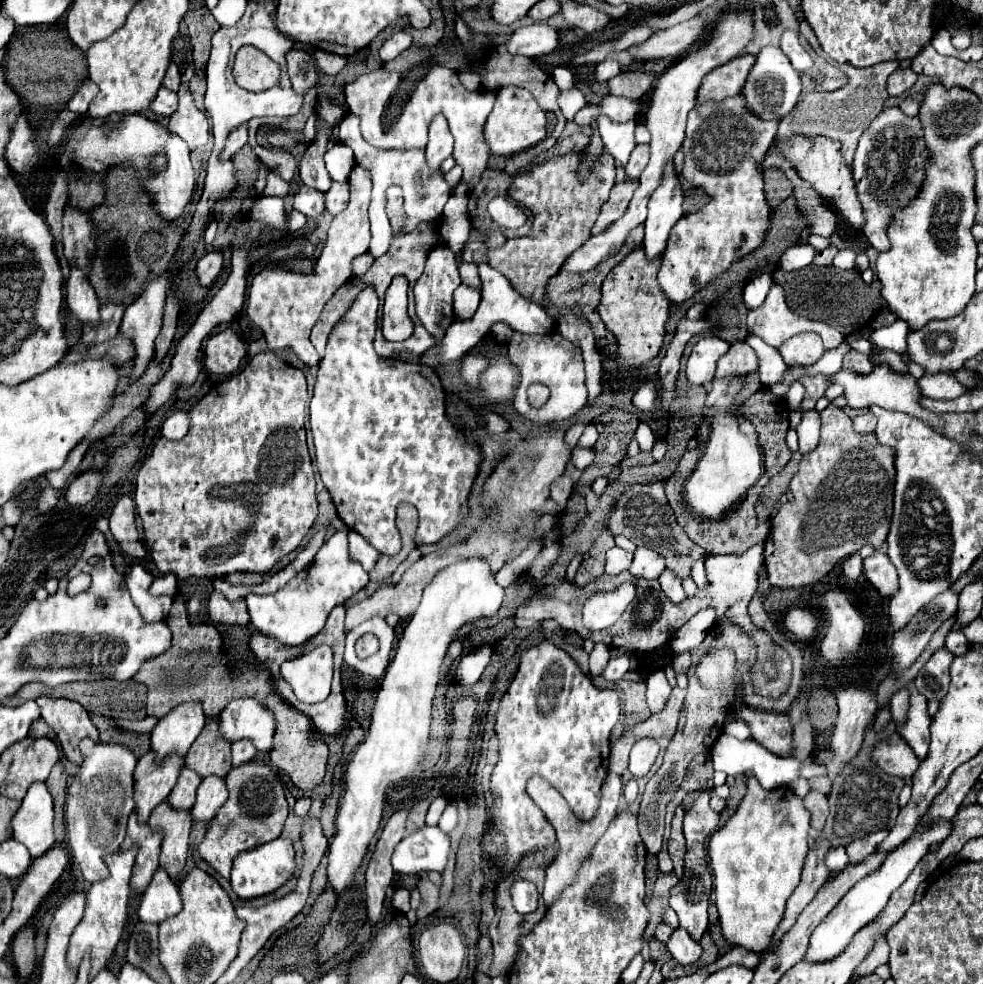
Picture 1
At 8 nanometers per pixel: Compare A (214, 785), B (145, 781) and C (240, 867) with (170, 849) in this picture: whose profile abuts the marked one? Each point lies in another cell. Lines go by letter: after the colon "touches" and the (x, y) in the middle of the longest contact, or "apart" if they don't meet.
A: touches (191, 818)
B: touches (154, 808)
C: apart

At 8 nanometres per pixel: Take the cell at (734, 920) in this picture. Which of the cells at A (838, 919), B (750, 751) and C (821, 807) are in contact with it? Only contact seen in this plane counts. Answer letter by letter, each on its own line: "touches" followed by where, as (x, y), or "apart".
A: apart
B: touches (762, 786)
C: touches (809, 811)

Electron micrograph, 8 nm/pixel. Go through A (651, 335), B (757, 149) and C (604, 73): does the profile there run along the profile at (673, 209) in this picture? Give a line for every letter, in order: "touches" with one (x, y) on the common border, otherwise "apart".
A: touches (647, 258)
B: touches (669, 234)
C: apart

